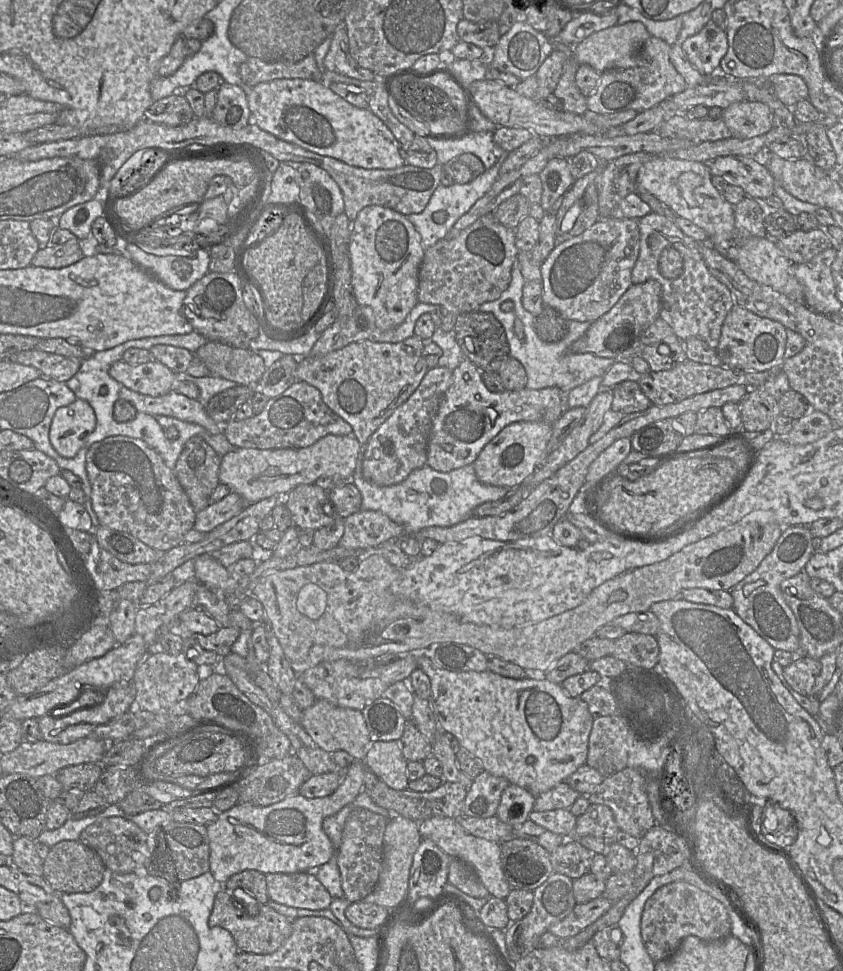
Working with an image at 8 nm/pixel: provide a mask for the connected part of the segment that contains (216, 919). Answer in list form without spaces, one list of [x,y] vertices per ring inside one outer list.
[[[220,889],[215,896],[213,909],[209,917],[210,927],[220,926],[227,929],[233,936],[240,952],[253,954],[270,954],[279,949],[292,933],[292,921],[278,913],[268,904],[260,905],[254,916],[247,916],[236,898],[232,898],[225,889]]]

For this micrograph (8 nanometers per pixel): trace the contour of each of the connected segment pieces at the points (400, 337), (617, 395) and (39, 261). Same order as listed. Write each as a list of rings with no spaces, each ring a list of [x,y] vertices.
[[[418,302],[402,324],[390,330],[376,329],[369,339],[376,342],[402,342],[415,335],[416,322],[424,313],[430,313],[436,327],[439,327],[439,325],[442,325],[442,319],[440,317],[442,309],[443,307],[439,305]]]
[[[634,379],[624,380],[613,388],[612,411],[622,414],[640,412],[652,405],[651,401],[641,390],[638,382]]]
[[[79,239],[40,248],[31,261],[32,266],[60,269],[81,260],[83,255],[83,243]]]

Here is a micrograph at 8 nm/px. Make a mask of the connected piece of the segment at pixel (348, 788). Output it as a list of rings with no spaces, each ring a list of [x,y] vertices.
[[[354,760],[343,771],[340,786],[330,795],[308,799],[296,793],[269,806],[238,802],[229,810],[219,813],[216,821],[206,826],[210,848],[209,871],[214,879],[223,885],[231,876],[244,870],[256,870],[263,874],[295,873],[308,871],[327,863],[333,855],[333,845],[323,829],[323,821],[353,803],[363,791],[364,772],[365,761]]]

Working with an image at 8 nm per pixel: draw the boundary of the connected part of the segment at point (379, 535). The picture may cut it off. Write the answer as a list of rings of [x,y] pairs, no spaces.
[[[360,510],[345,519],[344,534],[338,545],[361,552],[374,549],[386,541],[397,541],[405,535],[405,528],[385,514]]]

